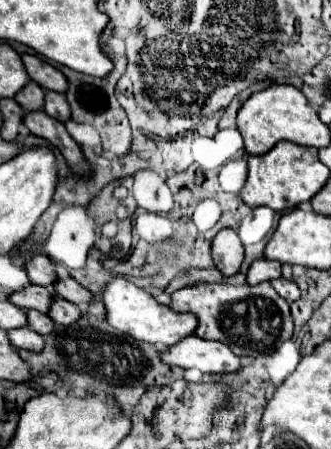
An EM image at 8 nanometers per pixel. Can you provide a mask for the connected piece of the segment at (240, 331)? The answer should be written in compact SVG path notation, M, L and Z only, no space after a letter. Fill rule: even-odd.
M275 278L257 286L233 284L195 284L177 290L171 296L169 308L175 312L193 312L197 316L195 334L203 340L227 344L237 356L257 358L263 352L277 350L293 334L293 318L287 302L299 300L299 286L293 280ZM275 290L277 292L275 292ZM283 298L285 300L283 300Z

